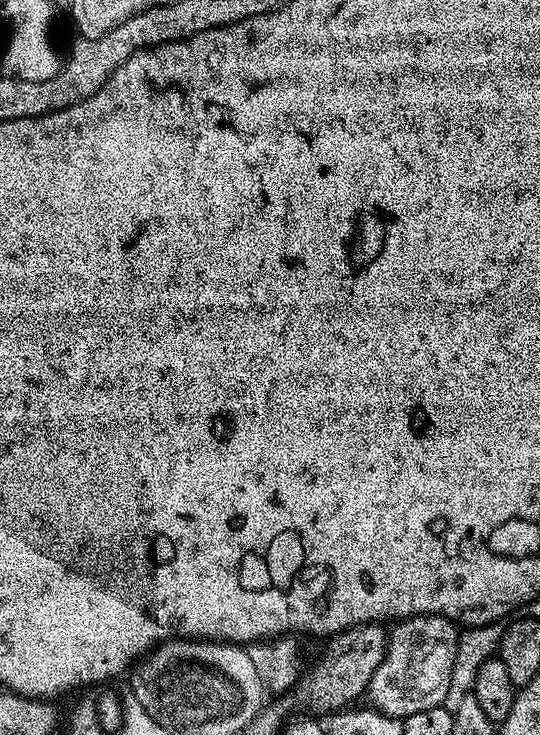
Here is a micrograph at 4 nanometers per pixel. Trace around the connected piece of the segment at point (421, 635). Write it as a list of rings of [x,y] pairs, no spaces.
[[[410,616],[393,628],[396,629],[391,629],[382,666],[374,670],[374,678],[368,683],[366,696],[372,699],[371,707],[397,718],[441,707],[454,671],[461,629],[455,620],[444,616]]]

